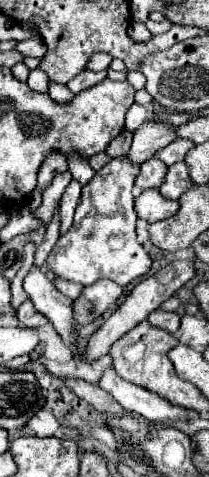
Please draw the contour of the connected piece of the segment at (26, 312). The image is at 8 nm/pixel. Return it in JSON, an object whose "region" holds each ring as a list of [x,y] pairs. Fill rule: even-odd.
{"region":[[[25,300],[19,310],[17,310],[17,318],[19,318],[19,324],[21,326],[27,326],[27,328],[41,328],[47,324],[47,318],[35,310],[35,306],[31,304],[31,300]]]}

